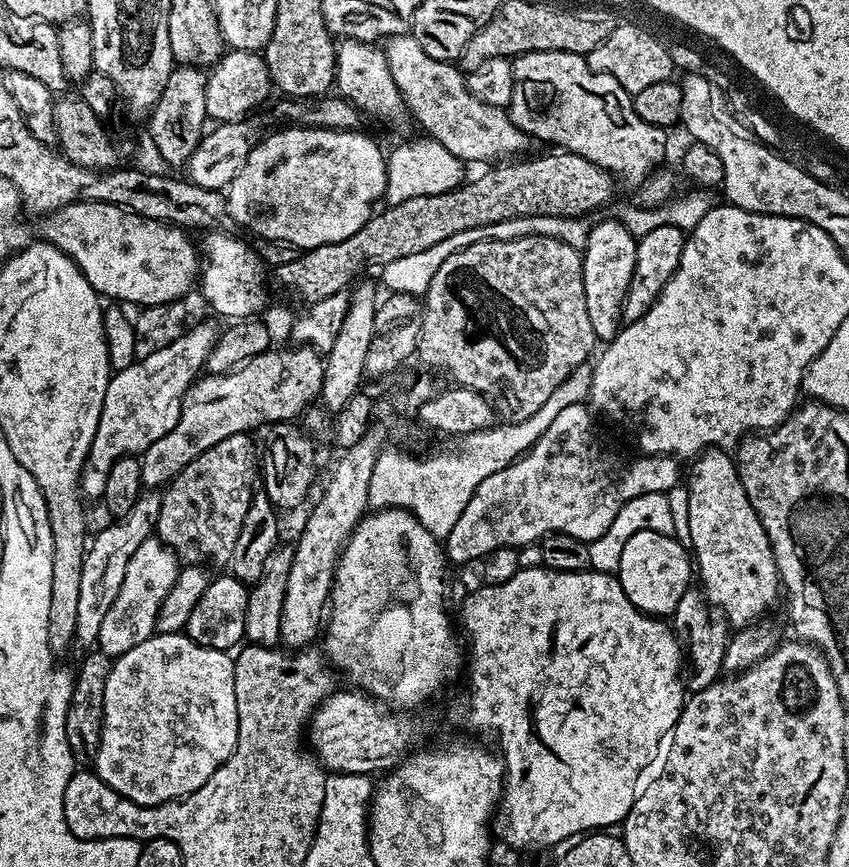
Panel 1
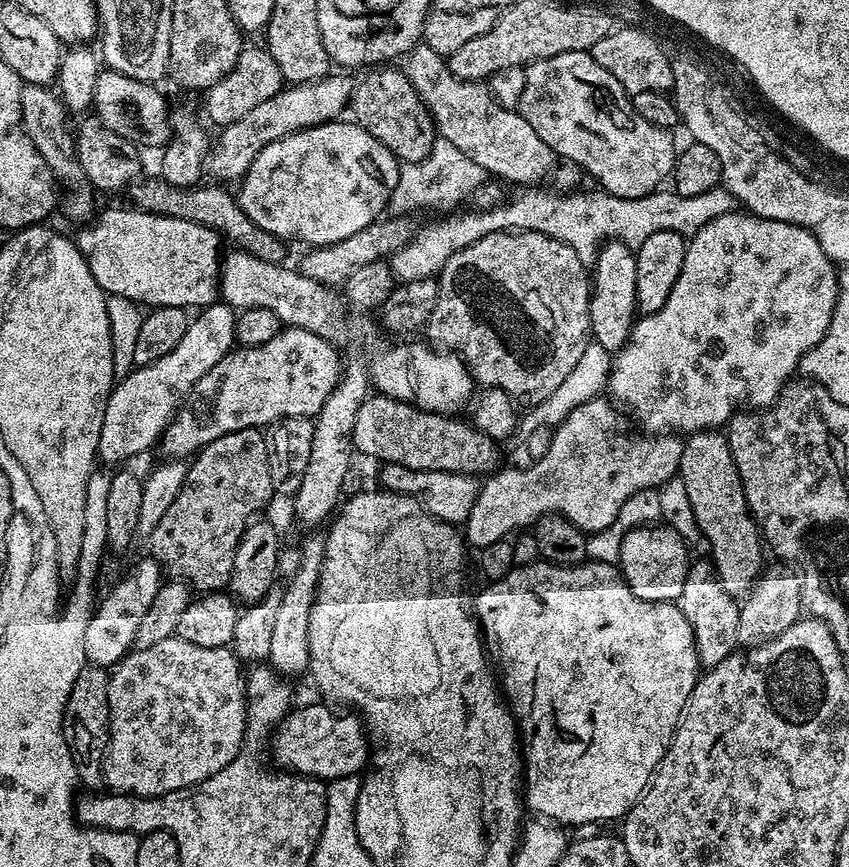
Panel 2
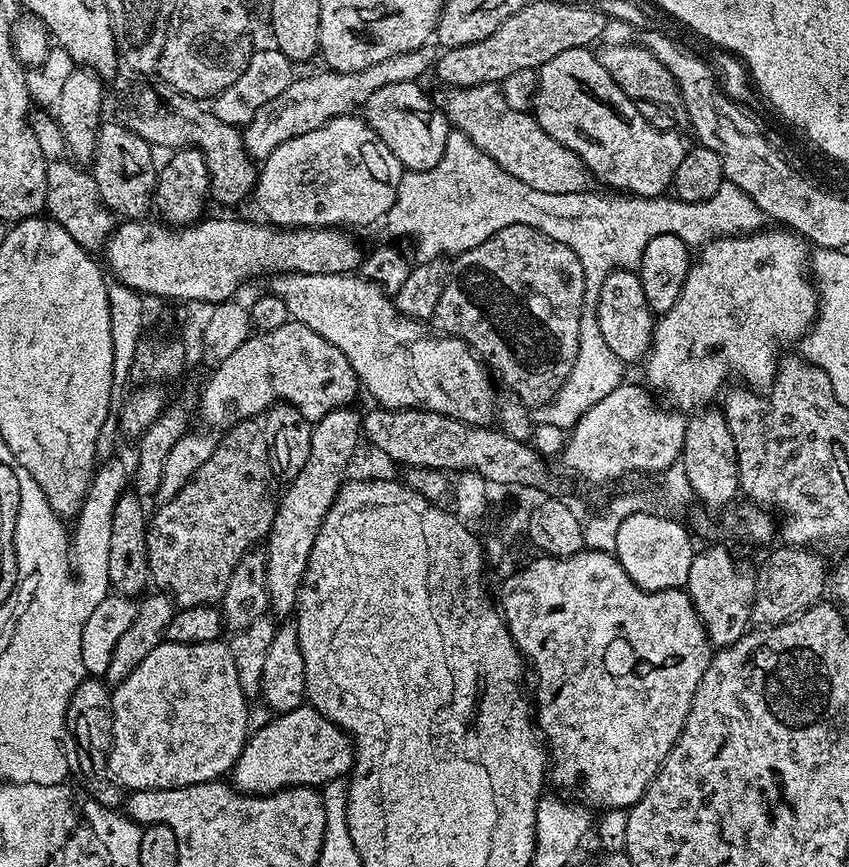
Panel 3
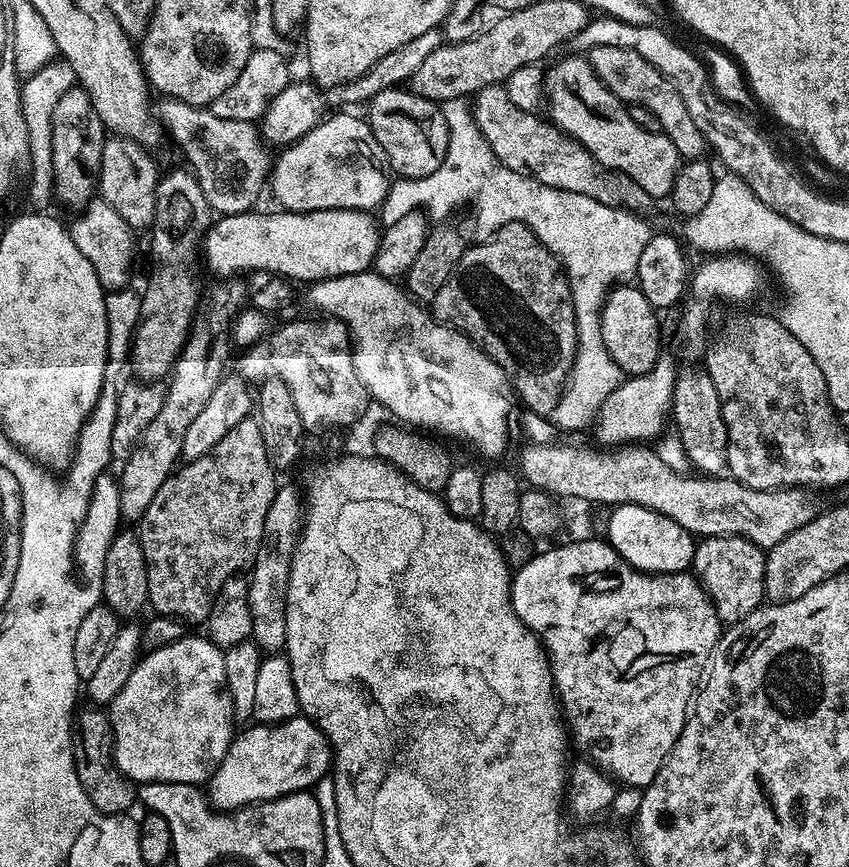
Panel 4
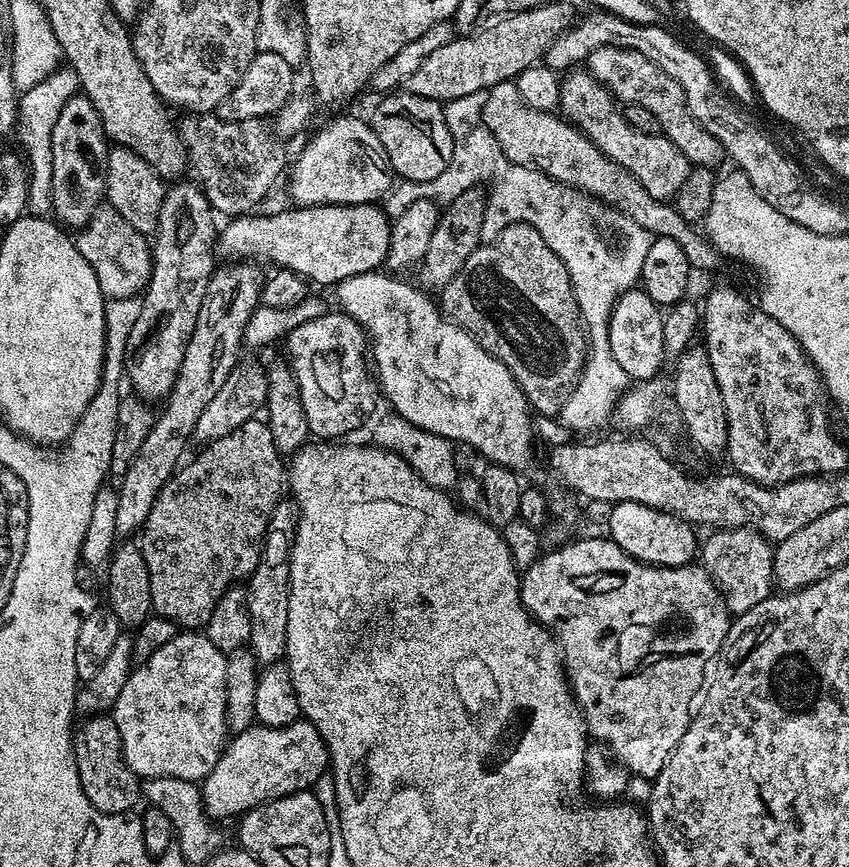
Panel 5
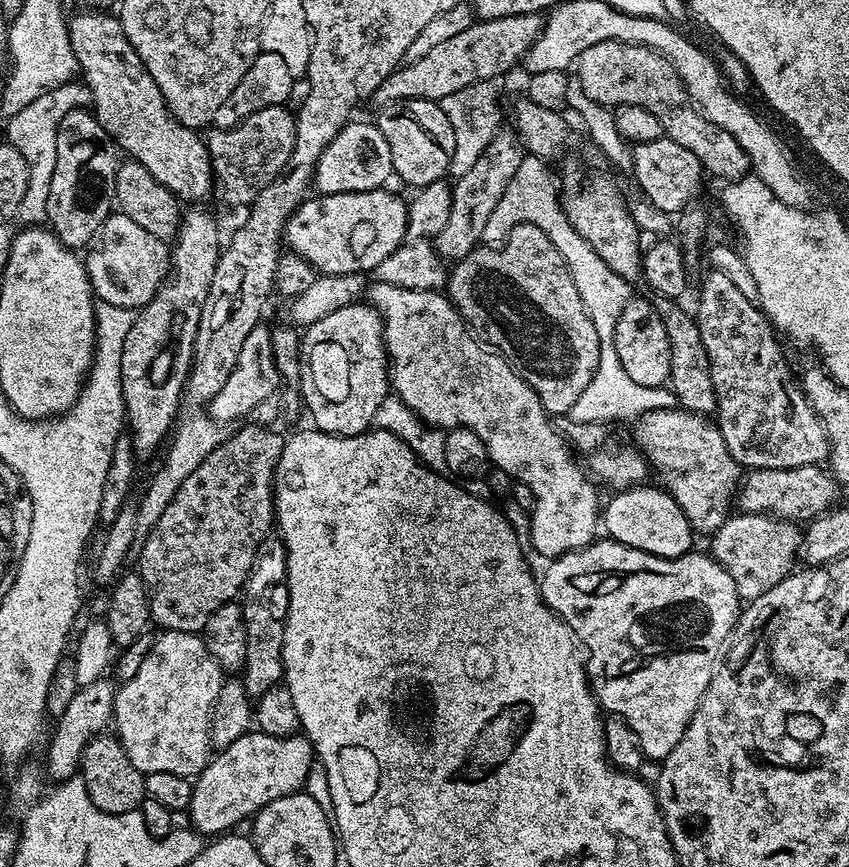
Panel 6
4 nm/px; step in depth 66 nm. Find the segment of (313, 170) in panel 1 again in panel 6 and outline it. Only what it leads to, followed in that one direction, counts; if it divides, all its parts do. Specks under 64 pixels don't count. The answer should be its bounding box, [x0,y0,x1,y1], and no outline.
[314,122,394,196]

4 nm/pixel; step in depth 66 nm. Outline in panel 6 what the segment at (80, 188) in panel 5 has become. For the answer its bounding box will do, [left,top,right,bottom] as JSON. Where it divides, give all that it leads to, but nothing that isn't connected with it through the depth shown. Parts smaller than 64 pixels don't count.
[46,108,118,250]

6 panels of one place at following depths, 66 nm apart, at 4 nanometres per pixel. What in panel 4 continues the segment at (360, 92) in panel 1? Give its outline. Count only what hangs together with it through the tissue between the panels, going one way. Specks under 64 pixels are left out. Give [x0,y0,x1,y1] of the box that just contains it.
[366,86,448,180]

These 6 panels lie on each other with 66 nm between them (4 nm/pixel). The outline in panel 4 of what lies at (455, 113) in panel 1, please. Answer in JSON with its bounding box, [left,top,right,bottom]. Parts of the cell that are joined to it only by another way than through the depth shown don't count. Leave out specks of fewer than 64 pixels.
[470,84,650,213]

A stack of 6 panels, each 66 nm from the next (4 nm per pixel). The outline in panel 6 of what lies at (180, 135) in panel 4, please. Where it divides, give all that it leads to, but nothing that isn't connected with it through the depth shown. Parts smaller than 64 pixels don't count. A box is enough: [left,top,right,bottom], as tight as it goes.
[206,104,296,209]

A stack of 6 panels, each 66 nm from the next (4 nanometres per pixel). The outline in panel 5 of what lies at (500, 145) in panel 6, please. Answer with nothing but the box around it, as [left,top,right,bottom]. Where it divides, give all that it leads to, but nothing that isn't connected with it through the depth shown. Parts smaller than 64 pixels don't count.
[417,189,487,294]

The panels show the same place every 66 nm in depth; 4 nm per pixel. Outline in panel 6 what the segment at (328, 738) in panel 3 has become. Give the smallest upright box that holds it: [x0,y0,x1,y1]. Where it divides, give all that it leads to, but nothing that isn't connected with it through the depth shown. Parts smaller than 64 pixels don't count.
[186,730,314,838]

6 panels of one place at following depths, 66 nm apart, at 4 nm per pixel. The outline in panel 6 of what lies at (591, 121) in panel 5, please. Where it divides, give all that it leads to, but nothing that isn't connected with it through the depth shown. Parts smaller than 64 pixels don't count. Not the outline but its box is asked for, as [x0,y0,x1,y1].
[631,138,706,214]

